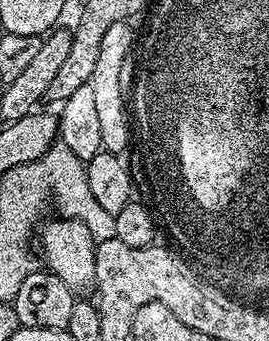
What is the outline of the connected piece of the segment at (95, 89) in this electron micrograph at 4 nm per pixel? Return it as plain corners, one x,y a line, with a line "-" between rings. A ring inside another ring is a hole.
124,21
113,24
101,42
100,56
97,58
96,71
90,79
92,100
96,102
96,120
100,122
100,139
107,153
125,154
132,145
132,125
127,120
128,90
120,85
124,73
125,60
132,56
136,44
136,32
133,24
-
130,145
130,146
129,146

